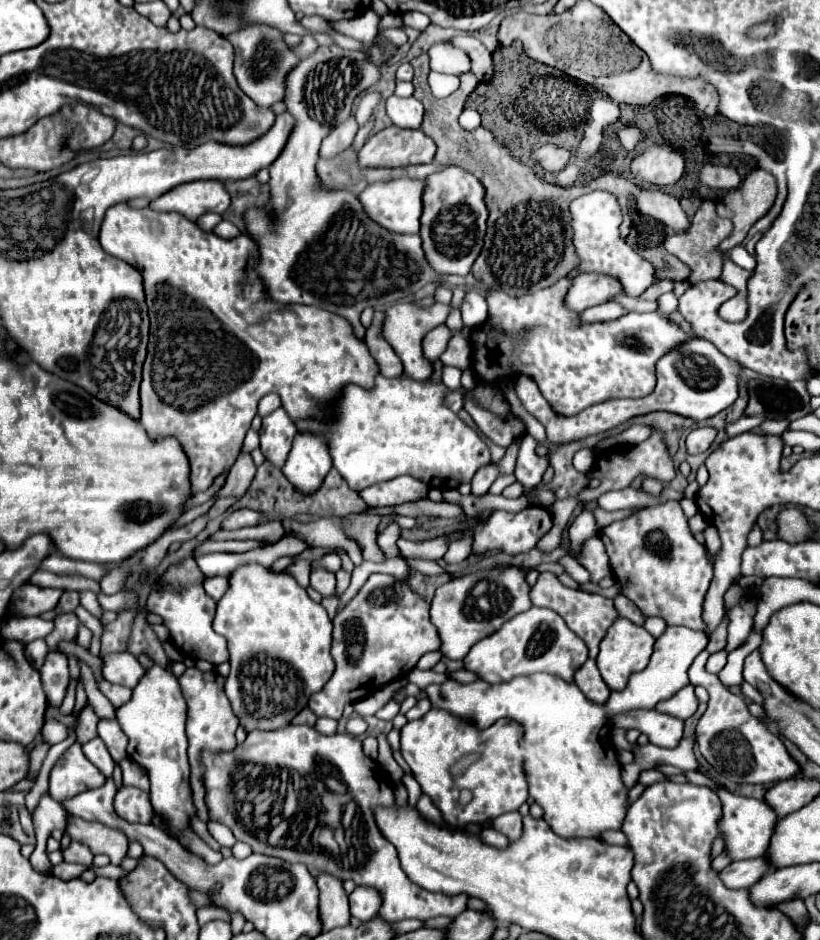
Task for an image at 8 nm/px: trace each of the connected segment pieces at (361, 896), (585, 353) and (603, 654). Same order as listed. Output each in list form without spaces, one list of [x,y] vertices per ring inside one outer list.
[[[356,887],[350,893],[350,913],[362,923],[368,923],[370,919],[374,919],[374,915],[380,909],[380,903],[382,903],[380,893],[372,887]]]
[[[564,277],[552,287],[522,297],[490,291],[486,297],[490,321],[472,335],[472,365],[482,383],[528,375],[536,379],[542,395],[558,415],[576,415],[608,399],[644,397],[652,393],[658,359],[694,339],[658,311],[628,313],[606,323],[578,325],[574,313],[562,305],[568,287],[570,279]]]
[[[618,617],[614,625],[610,625],[606,637],[600,643],[600,655],[598,655],[598,669],[602,673],[602,679],[608,683],[608,687],[612,691],[620,691],[626,687],[628,677],[636,671],[642,671],[652,655],[652,647],[654,647],[654,637],[642,627],[632,623],[630,619]]]

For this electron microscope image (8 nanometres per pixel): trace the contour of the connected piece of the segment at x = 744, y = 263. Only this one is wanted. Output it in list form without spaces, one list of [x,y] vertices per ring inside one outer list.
[[[736,245],[736,247],[730,251],[730,259],[732,259],[736,265],[744,267],[744,269],[754,269],[754,267],[756,267],[754,257],[744,249],[744,245]]]

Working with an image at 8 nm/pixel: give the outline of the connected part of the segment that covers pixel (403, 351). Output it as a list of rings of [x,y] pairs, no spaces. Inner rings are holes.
[[[404,303],[404,305],[394,305],[384,311],[384,323],[382,323],[380,335],[392,345],[394,353],[400,357],[400,361],[404,365],[404,373],[410,375],[410,379],[422,381],[432,375],[432,363],[428,363],[428,359],[422,357],[422,339],[436,325],[444,323],[448,313],[450,313],[450,305],[442,305],[442,303],[436,303],[430,309],[418,309],[410,303]]]

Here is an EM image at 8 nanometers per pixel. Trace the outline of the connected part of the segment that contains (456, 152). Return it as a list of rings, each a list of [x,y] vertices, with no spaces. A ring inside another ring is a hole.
[[[418,55],[410,61],[410,65],[414,67],[414,97],[424,105],[424,121],[422,121],[422,131],[434,139],[438,151],[434,161],[440,165],[456,165],[462,167],[464,171],[470,171],[474,177],[478,177],[478,181],[482,181],[486,187],[490,187],[490,207],[506,207],[506,179],[510,179],[510,175],[514,175],[514,171],[526,171],[526,165],[514,161],[508,153],[508,149],[504,149],[494,135],[488,129],[476,129],[476,131],[464,131],[458,123],[458,115],[460,109],[464,105],[464,101],[468,99],[468,95],[474,91],[474,87],[478,85],[478,79],[472,71],[460,75],[460,87],[458,91],[454,91],[452,95],[444,97],[444,99],[436,99],[432,97],[430,89],[428,89],[428,55]]]

